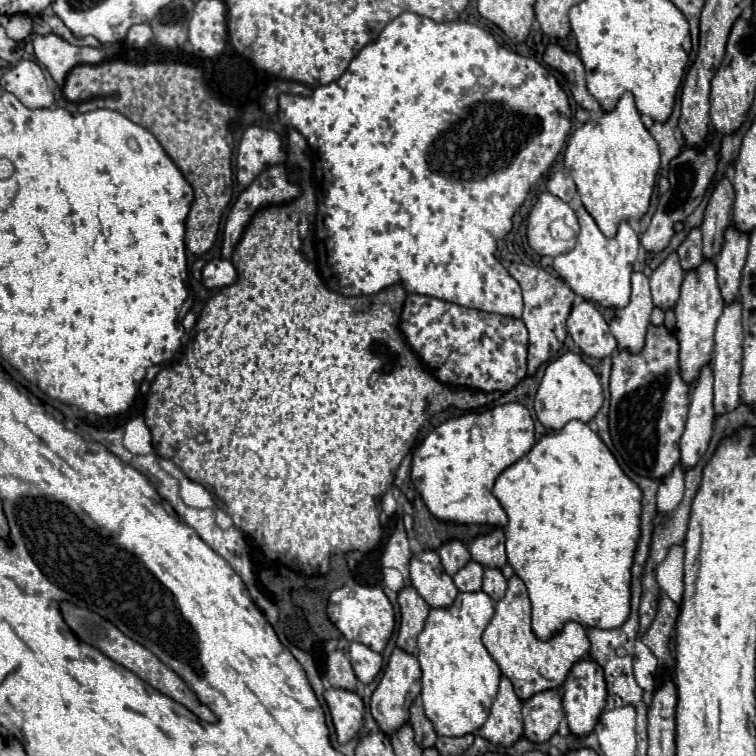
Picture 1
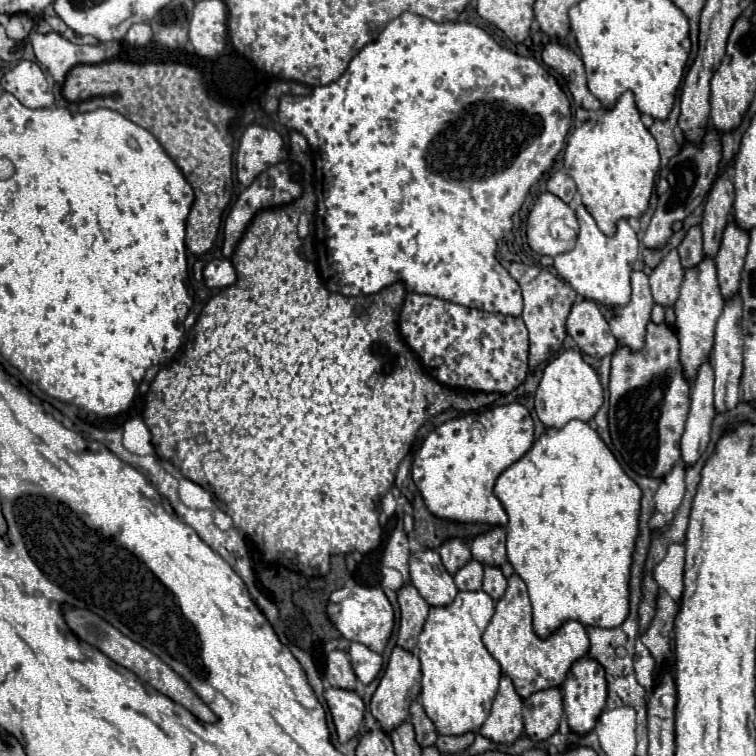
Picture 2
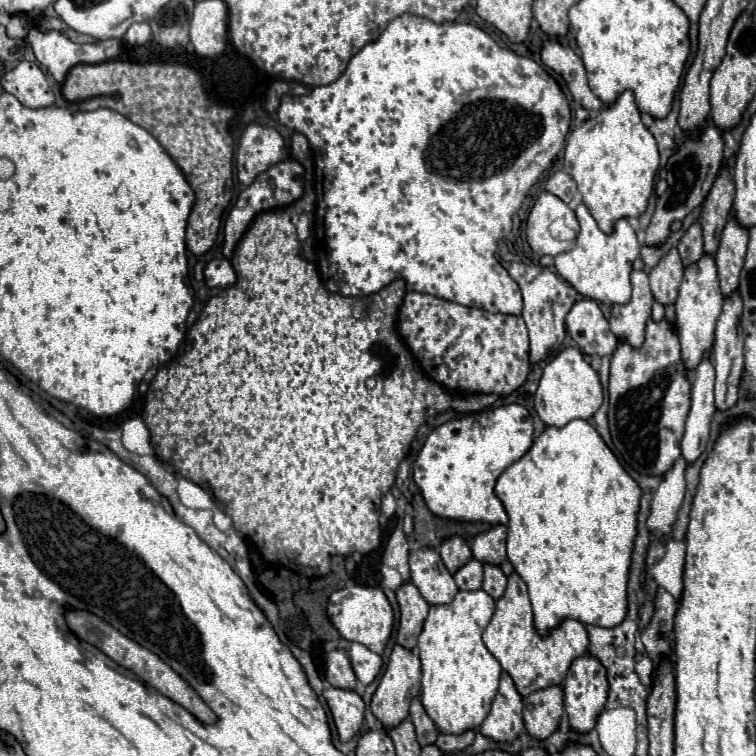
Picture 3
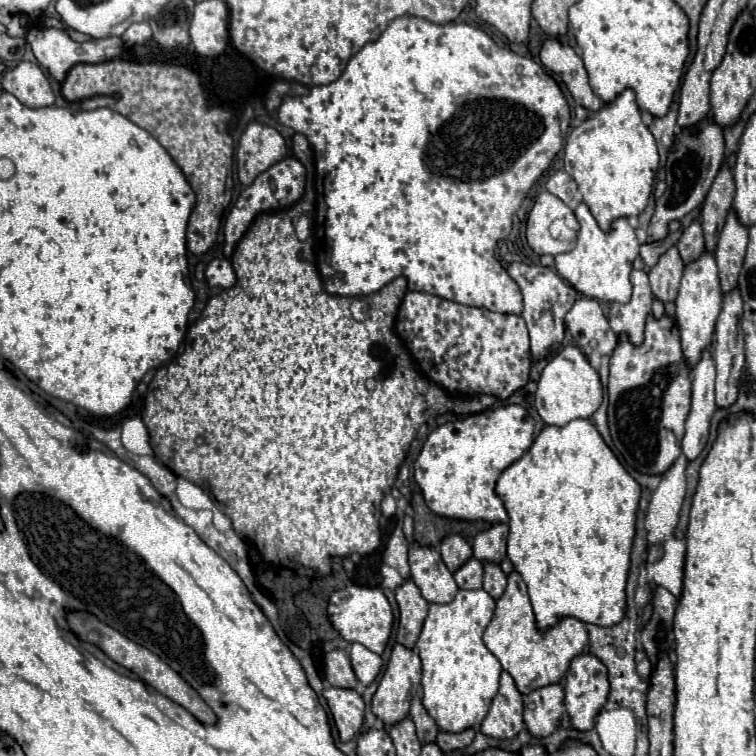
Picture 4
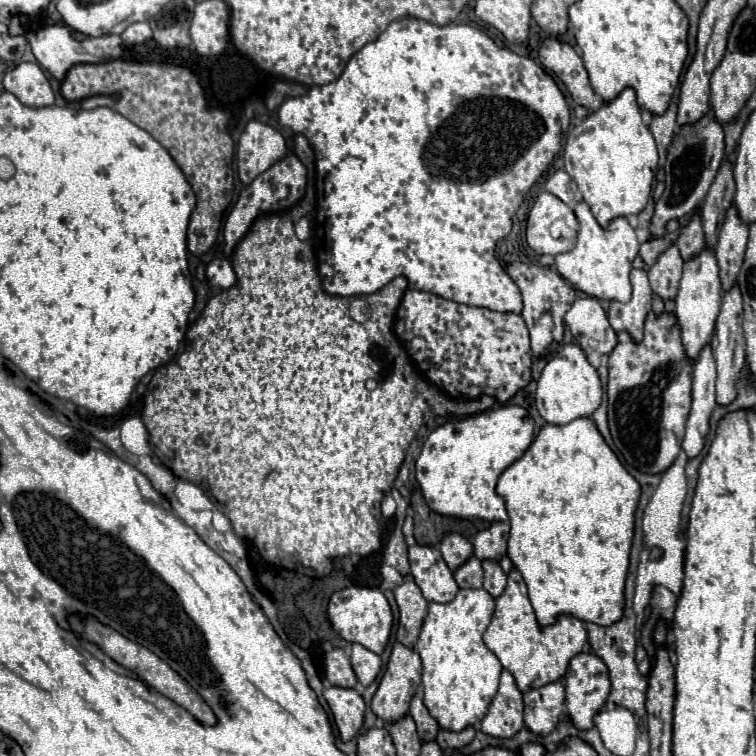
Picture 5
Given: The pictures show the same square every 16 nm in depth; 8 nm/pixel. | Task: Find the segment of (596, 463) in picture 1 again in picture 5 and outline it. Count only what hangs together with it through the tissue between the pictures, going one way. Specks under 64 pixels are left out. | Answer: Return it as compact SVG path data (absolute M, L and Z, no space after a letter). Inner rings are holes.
M576 418L566 426L544 424L524 456L502 472L496 492L506 500L510 516L508 556L528 586L538 622L548 626L560 614L572 614L600 626L620 620L640 484L604 442L594 420Z

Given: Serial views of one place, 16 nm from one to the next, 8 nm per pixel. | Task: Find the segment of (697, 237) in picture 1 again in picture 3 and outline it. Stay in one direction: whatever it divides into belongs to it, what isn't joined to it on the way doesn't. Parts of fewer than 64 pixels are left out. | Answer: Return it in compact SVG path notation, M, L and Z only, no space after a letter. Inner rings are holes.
M694 222L684 232L684 236L678 244L678 252L680 252L680 258L682 258L684 266L700 260L700 256L704 254L704 238L702 238L702 228L700 228L698 222Z

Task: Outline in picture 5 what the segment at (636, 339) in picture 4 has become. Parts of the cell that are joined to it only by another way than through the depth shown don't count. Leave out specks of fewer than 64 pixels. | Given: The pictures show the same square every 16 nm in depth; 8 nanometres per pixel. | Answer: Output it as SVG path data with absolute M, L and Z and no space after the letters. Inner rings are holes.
M632 270L630 272L632 282L632 300L630 302L610 302L608 308L608 320L612 328L626 330L632 334L632 340L640 340L644 318L652 306L652 288L646 276L646 270Z

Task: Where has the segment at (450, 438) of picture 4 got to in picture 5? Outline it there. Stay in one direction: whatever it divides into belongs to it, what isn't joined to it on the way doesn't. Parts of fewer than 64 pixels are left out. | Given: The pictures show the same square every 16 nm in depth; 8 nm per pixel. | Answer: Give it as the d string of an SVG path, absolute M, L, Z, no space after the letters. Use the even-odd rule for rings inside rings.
M500 406L436 428L416 460L416 480L428 506L444 516L508 520L506 504L496 494L500 474L518 460L534 440L534 420L522 406Z

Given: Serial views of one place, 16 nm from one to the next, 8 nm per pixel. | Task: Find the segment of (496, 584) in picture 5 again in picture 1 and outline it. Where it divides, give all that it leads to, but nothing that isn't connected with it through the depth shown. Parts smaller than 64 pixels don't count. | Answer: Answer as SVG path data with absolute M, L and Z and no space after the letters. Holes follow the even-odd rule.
M488 566L484 568L484 586L482 586L482 590L494 602L498 602L504 596L504 592L506 592L506 578L502 576L502 572L498 568L488 568Z

